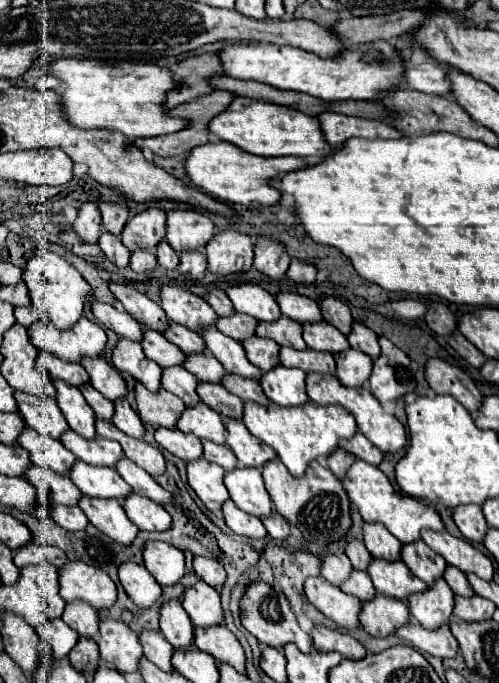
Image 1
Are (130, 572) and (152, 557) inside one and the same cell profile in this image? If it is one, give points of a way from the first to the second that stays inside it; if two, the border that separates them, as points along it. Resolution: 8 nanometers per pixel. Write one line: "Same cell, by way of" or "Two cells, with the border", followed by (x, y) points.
Two cells, with the border (142, 564), (144, 564), (147, 571), (153, 575), (155, 581), (161, 586)

